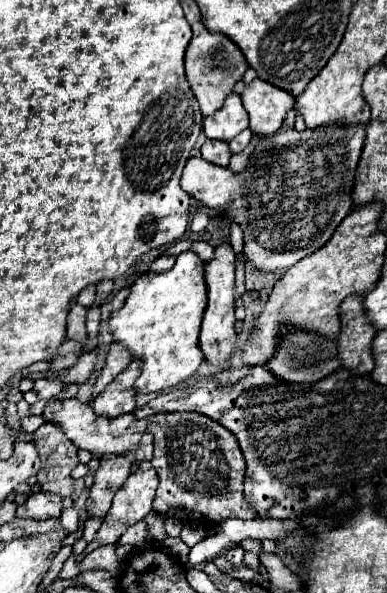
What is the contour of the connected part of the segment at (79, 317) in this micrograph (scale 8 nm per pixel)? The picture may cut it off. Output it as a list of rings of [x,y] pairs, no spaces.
[[[73,304],[69,318],[67,318],[67,338],[77,342],[87,342],[87,328],[85,328],[87,308],[81,304]]]

